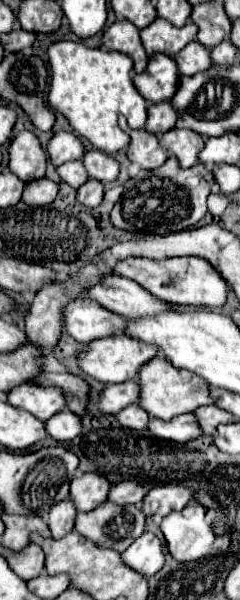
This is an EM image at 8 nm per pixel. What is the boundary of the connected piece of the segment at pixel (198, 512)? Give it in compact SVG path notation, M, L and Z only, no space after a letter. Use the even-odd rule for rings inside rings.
M192 501L182 511L174 511L162 519L160 529L164 533L168 553L176 561L186 563L208 555L216 535L204 521L204 515L206 509Z

